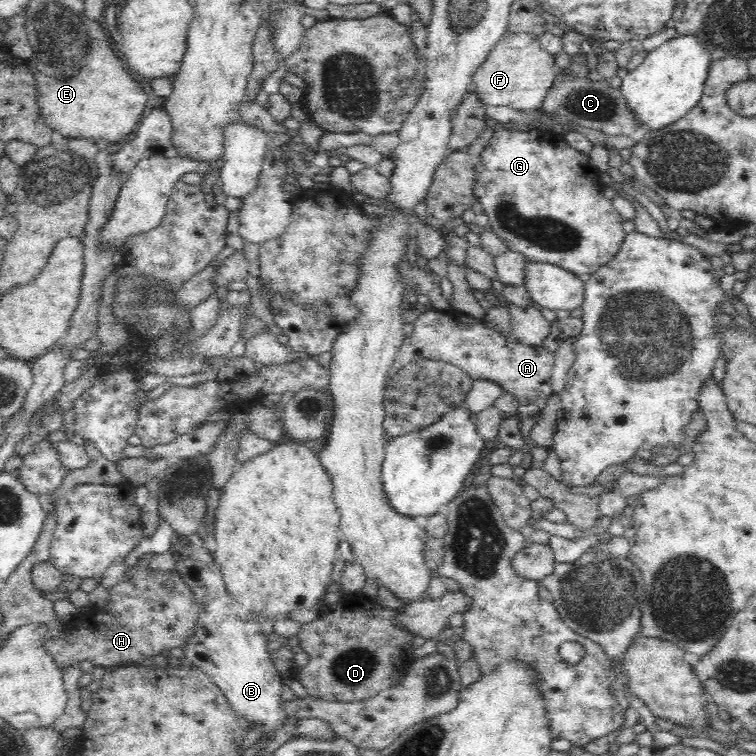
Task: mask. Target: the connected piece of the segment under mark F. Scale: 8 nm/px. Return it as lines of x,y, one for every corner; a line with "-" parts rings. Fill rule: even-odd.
507,32
490,51
482,66
473,76
472,90
485,106
509,106
516,110
541,112
550,87
555,82
556,60
540,46
540,37

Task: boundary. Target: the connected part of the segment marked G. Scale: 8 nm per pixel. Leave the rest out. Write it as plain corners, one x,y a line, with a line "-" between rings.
494,126
494,136
488,142
488,146
484,148
478,164
474,166
476,169
476,184
474,184
474,197
482,204
484,213
489,217
489,229
494,235
498,236
504,242
507,250
521,252
521,254
531,262
549,263
564,268
578,276
582,281
586,282
590,276
597,272
598,269
609,264
620,251
624,243
627,233
622,228
624,220
622,216
616,212
613,206
613,200
608,200
602,194
604,184
600,180
600,170
590,164
590,157
586,153
574,150
570,144
566,142
563,135
545,134
537,128
529,131
510,131
509,129

